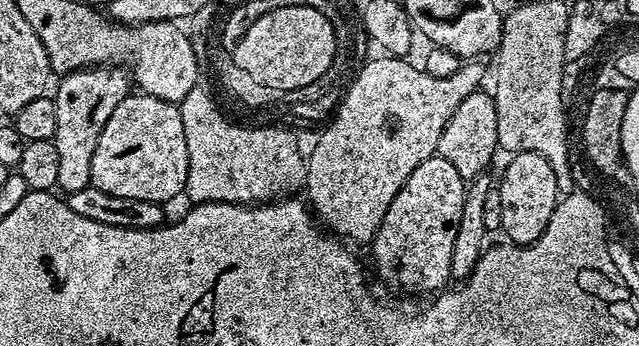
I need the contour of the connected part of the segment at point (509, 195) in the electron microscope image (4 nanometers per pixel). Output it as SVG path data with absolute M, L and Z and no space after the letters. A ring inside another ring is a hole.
M518 153L511 158L512 161L504 169L500 181L498 177L498 192L502 199L502 223L500 228L503 236L508 236L513 246L527 247L534 245L540 236L546 231L550 223L550 215L554 215L558 204L558 194L556 191L556 180L552 168L545 160L529 153Z

